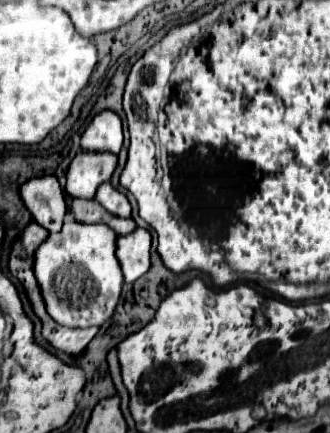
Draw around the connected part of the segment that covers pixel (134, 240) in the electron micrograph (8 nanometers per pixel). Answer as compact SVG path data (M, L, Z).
M136 228L128 236L120 236L116 242L116 256L120 260L124 280L128 284L142 278L150 268L150 244L152 236L144 228Z

